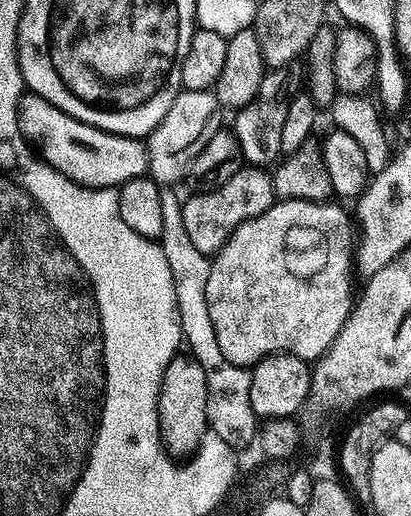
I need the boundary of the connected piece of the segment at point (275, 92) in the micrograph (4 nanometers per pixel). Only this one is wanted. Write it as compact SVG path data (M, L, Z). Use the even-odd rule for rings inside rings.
M284 67L264 72L261 87L257 87L257 95L244 109L234 114L233 132L239 144L239 156L248 166L271 167L280 160L281 130L285 124L285 114L289 111L289 103L295 85L294 68ZM292 88L292 89L291 89Z

